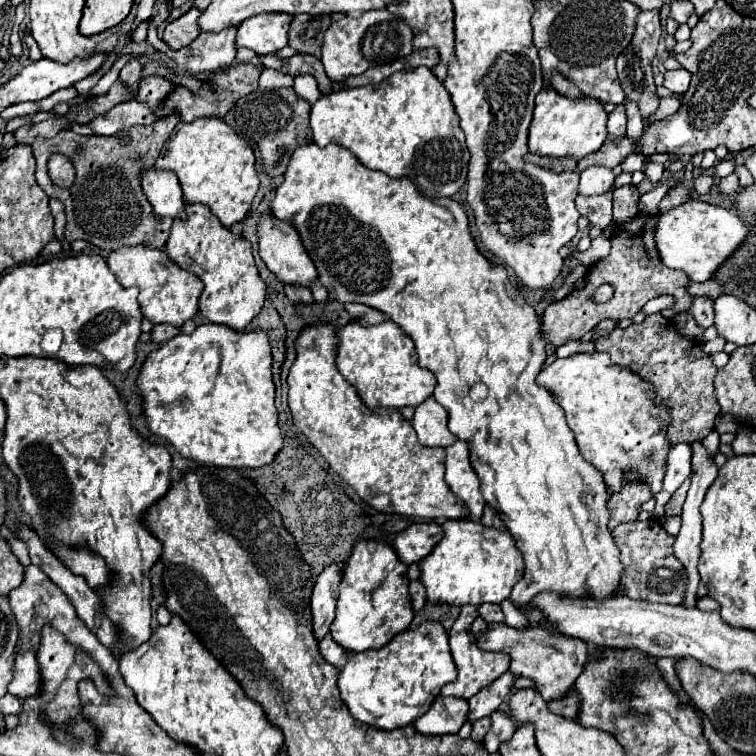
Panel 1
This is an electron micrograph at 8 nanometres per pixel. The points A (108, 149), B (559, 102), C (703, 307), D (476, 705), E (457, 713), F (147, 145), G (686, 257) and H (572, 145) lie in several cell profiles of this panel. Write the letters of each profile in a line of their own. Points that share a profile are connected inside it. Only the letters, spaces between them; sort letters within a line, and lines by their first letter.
A F
B H
C
D
E
G

